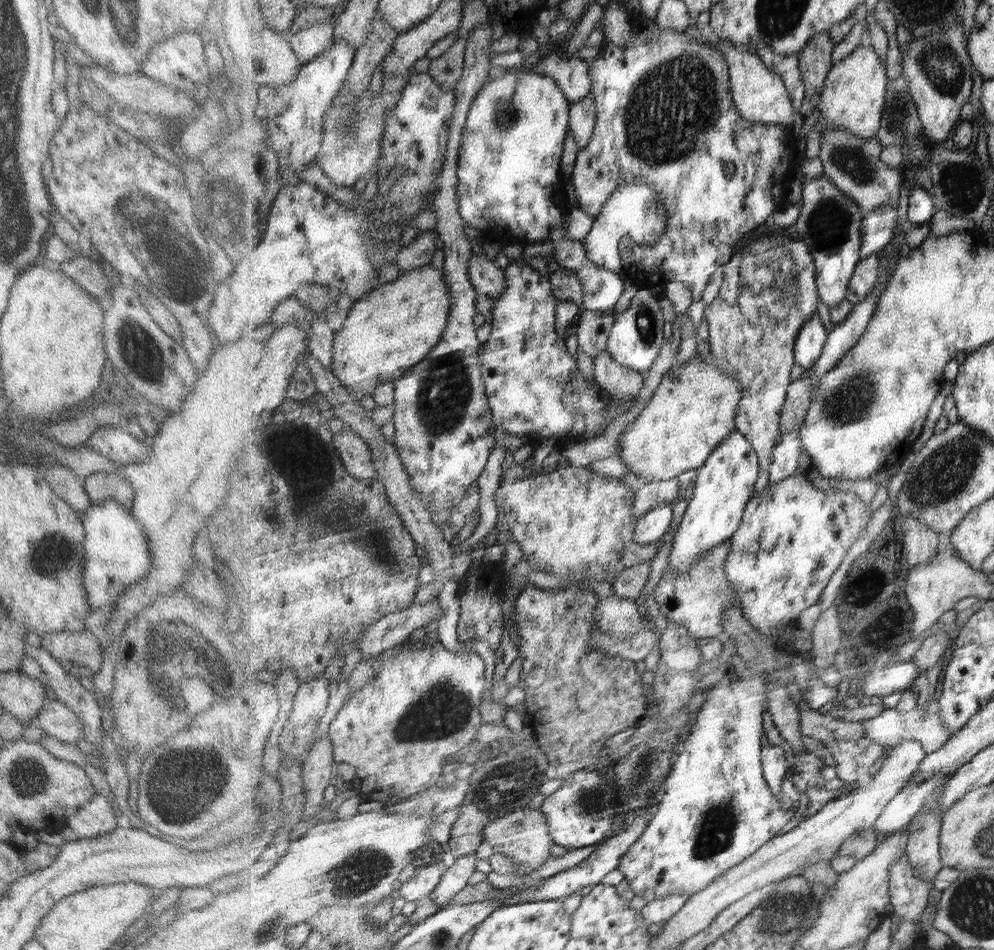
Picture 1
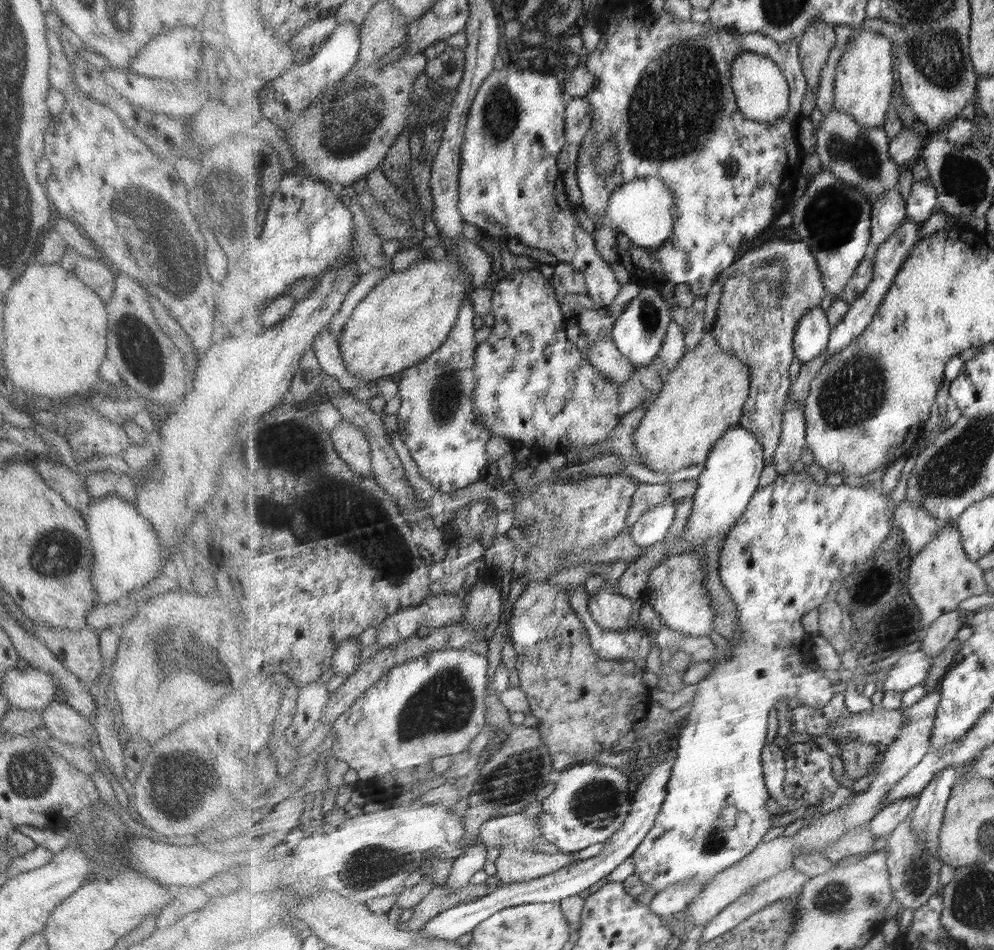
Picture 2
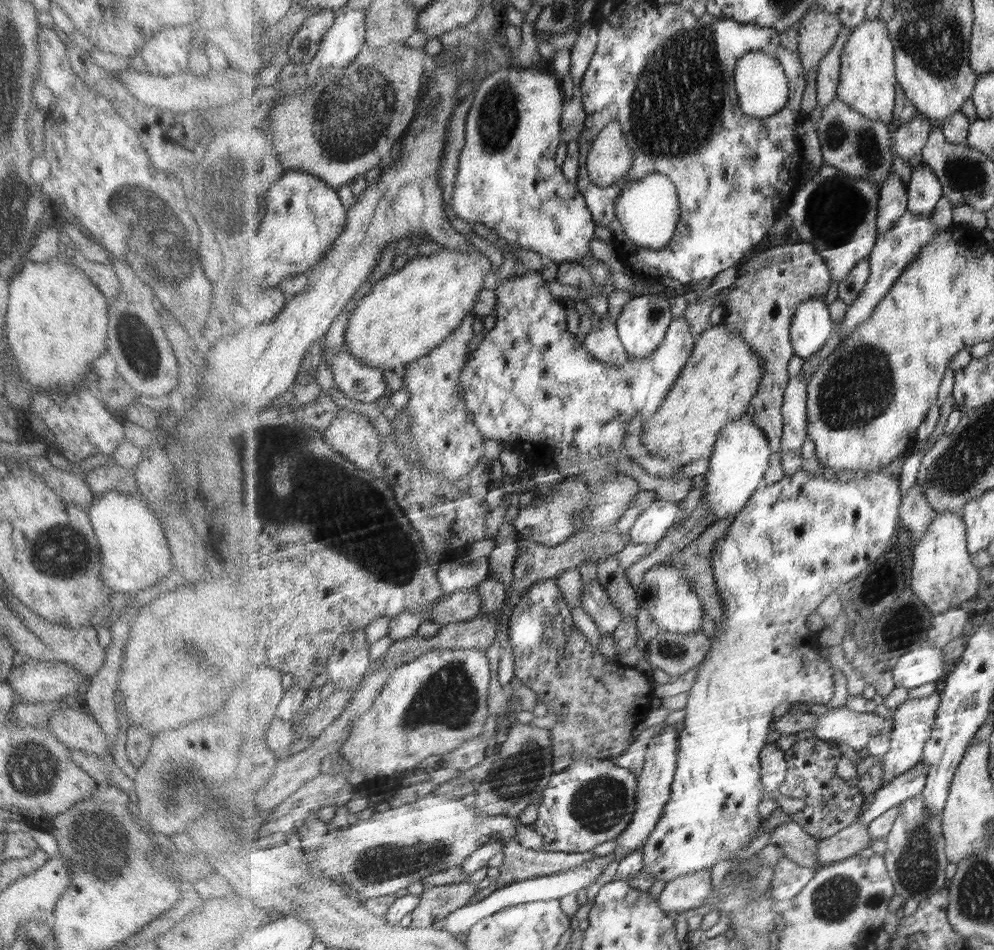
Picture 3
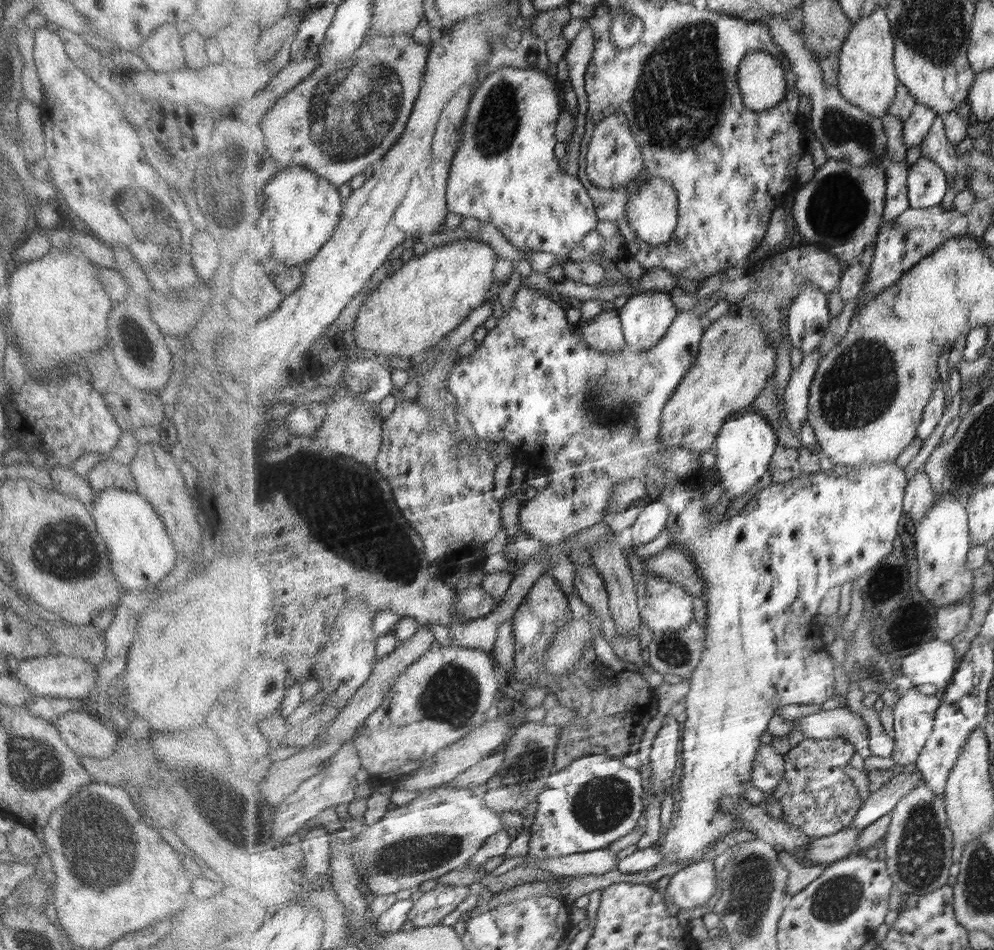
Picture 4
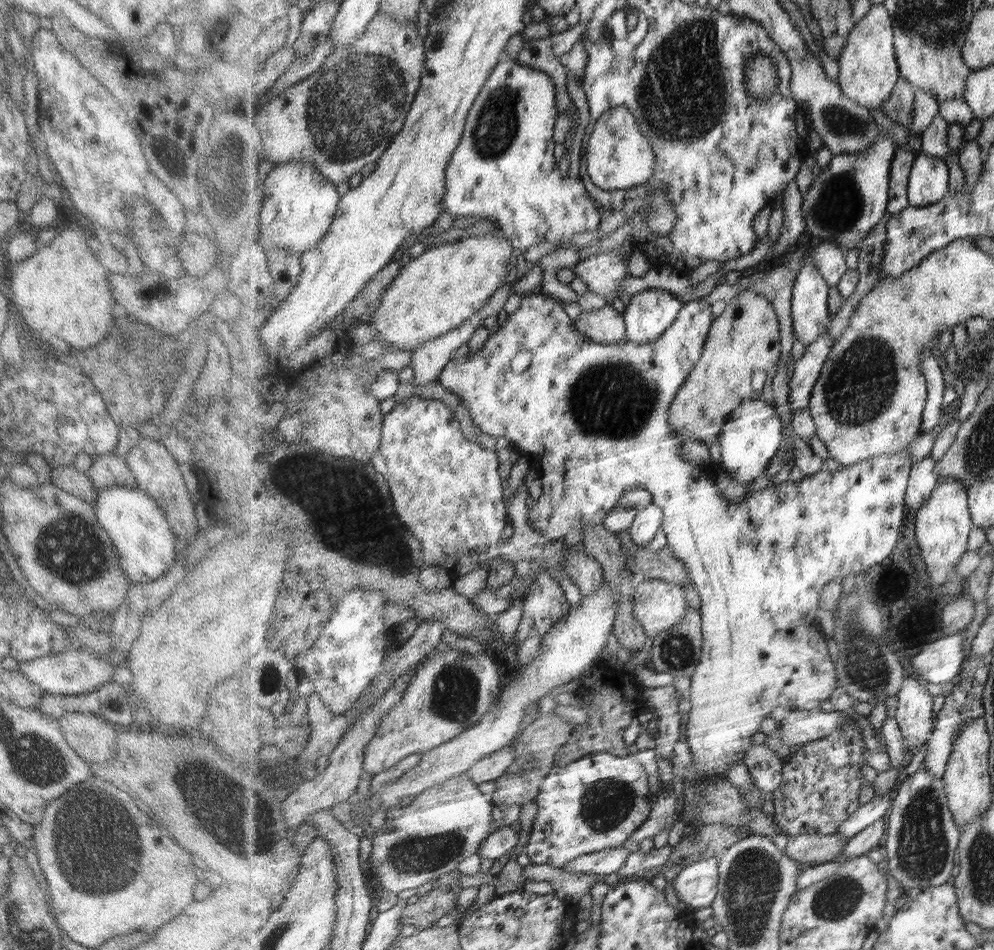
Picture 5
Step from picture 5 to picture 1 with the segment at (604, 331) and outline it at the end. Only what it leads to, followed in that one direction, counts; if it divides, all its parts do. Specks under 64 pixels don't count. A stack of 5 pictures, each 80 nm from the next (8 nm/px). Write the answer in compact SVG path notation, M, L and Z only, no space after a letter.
M607 350L596 357L593 364L594 378L605 392L613 398L638 398L643 390L644 373L619 364Z

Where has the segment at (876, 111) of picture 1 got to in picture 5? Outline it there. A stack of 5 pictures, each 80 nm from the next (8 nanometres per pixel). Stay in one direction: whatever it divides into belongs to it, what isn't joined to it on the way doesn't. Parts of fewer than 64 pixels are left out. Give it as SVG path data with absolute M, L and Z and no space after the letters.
M875 4L863 20L851 30L847 44L838 58L842 91L869 110L881 109L894 94L895 85L902 78L894 47L894 21L884 4Z

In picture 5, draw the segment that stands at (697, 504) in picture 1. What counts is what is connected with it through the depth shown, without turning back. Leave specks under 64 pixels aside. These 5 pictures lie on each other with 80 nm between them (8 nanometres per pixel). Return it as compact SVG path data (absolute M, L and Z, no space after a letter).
M766 399L745 400L732 414L718 438L721 462L718 469L726 470L738 482L752 482L764 474L769 462L783 446L781 420L772 401Z

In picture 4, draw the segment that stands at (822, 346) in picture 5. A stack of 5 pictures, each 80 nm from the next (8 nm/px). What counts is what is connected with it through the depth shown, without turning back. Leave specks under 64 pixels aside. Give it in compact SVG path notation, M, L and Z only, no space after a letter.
M819 350L805 355L803 364L792 372L790 383L782 396L785 417L792 432L799 437L809 417L810 388L822 360L823 355Z

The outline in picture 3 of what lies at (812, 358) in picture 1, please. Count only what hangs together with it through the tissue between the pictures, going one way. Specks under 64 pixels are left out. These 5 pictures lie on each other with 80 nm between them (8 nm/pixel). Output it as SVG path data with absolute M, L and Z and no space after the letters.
M809 299L803 303L791 323L791 342L795 355L805 360L821 351L833 335L833 318L824 300Z

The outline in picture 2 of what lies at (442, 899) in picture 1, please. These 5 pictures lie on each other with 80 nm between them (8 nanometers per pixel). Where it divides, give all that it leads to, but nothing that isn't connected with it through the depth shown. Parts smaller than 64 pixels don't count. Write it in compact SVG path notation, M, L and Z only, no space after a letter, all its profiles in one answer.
M479 842L478 845L470 847L453 862L443 886L449 887L453 891L467 886L471 882L473 874L483 870L485 862L487 862L487 848L485 848L485 844Z

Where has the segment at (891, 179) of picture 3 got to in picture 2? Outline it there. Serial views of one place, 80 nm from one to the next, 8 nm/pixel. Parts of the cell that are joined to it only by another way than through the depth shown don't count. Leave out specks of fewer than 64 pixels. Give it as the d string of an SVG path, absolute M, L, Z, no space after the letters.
M896 188L888 190L872 206L870 244L872 252L878 245L889 240L893 233L906 221L906 200Z

